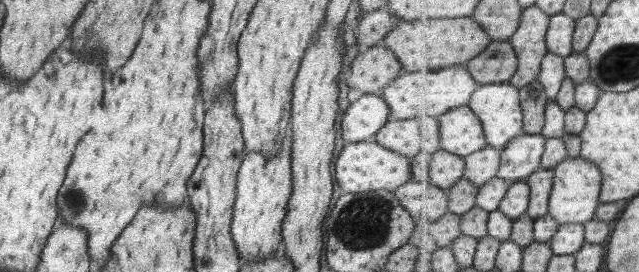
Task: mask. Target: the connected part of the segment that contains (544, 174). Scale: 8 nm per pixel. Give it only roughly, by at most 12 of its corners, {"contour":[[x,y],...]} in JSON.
{"contour":[[541,169],[527,179],[532,186],[529,214],[550,213],[556,169]]}

